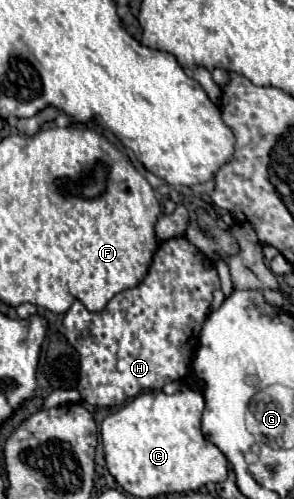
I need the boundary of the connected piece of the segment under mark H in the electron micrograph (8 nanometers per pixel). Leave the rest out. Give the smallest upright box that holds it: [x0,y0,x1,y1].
[63,237,219,407]

